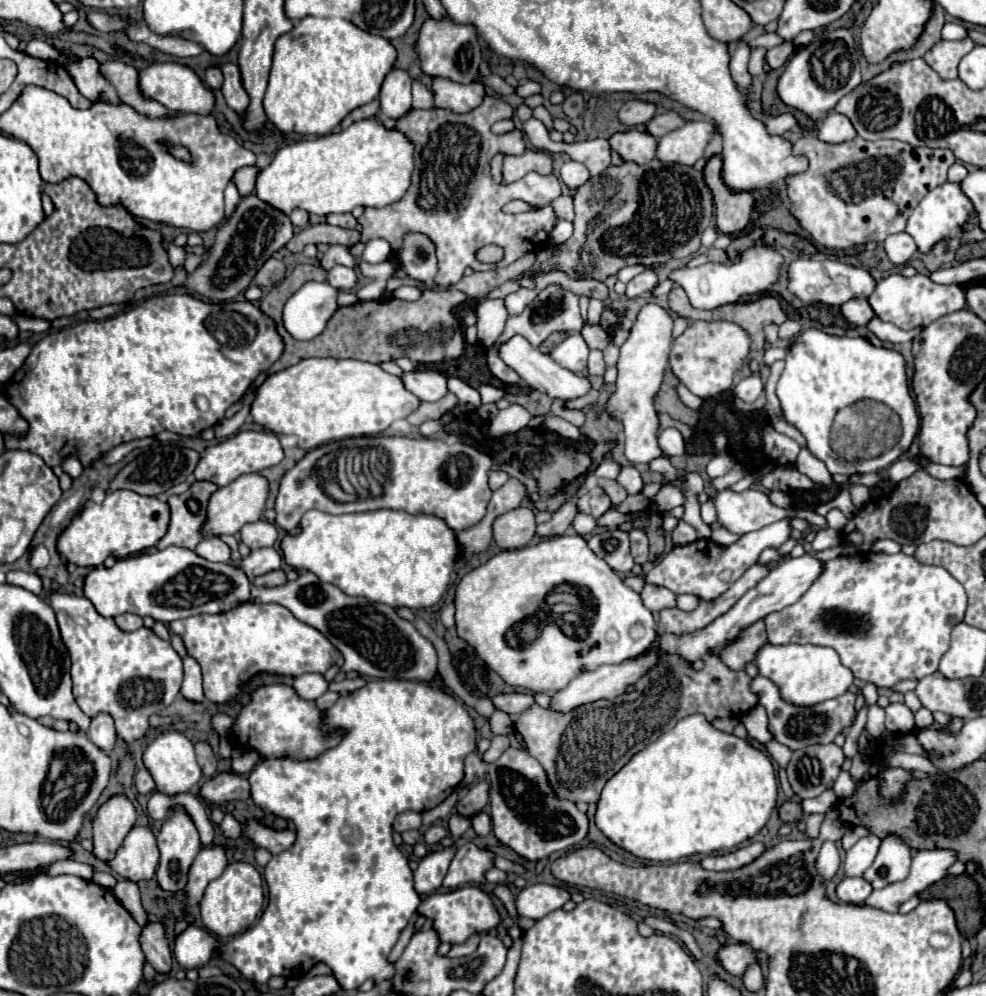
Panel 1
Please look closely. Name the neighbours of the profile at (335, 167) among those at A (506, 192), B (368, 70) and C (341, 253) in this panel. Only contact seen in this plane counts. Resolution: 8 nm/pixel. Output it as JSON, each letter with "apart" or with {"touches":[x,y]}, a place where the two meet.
{"A":{"touches":[411,175]},"B":{"touches":[324,134]},"C":"apart"}

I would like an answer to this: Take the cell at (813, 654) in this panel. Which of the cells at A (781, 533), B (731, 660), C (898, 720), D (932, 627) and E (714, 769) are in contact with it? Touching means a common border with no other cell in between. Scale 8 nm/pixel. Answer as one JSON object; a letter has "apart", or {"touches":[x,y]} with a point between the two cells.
{"A":"apart","B":{"touches":[758,651]},"C":"apart","D":{"touches":[818,645]},"E":"apart"}

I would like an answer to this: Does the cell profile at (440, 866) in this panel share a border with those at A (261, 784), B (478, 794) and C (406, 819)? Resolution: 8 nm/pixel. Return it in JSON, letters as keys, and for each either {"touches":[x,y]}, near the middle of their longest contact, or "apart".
{"A":{"touches":[414,886]},"B":"apart","C":"apart"}

